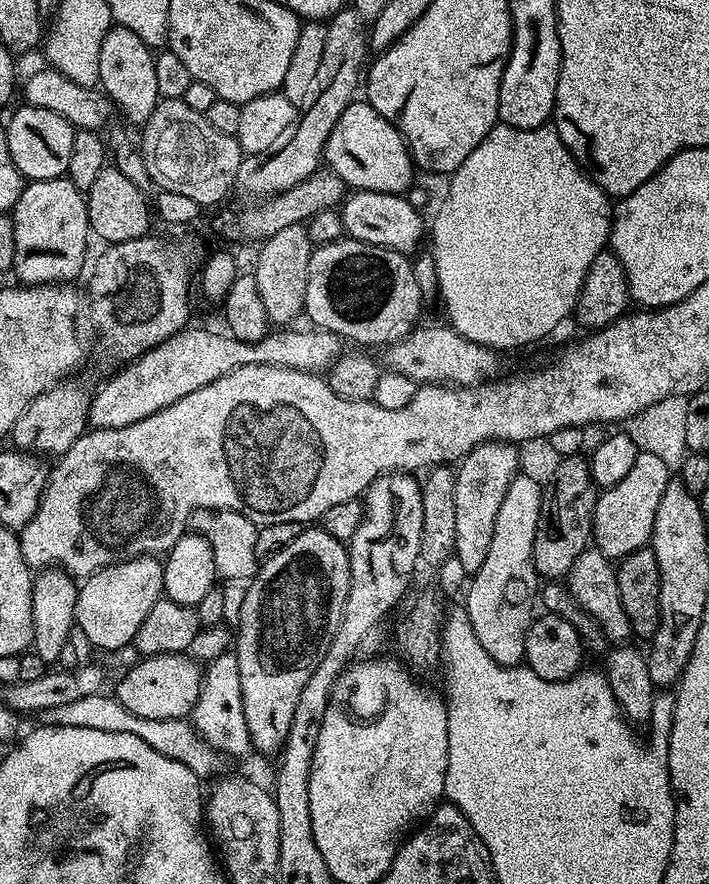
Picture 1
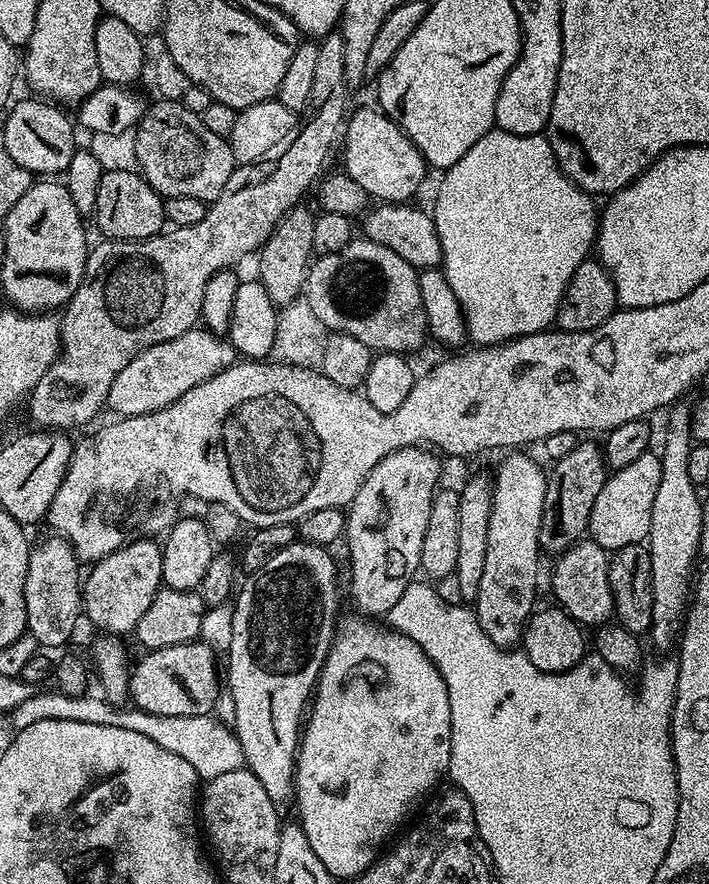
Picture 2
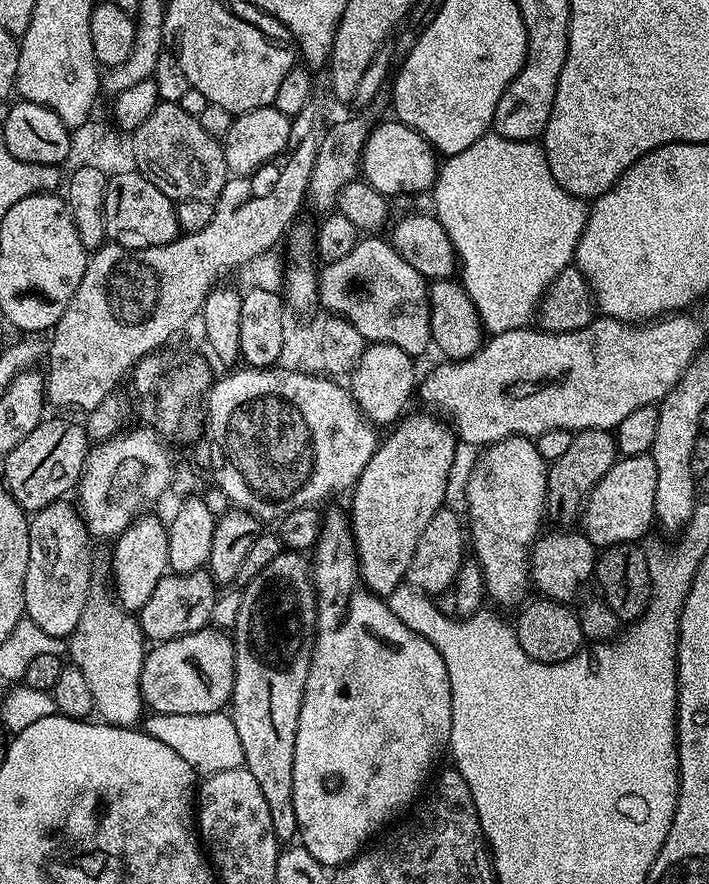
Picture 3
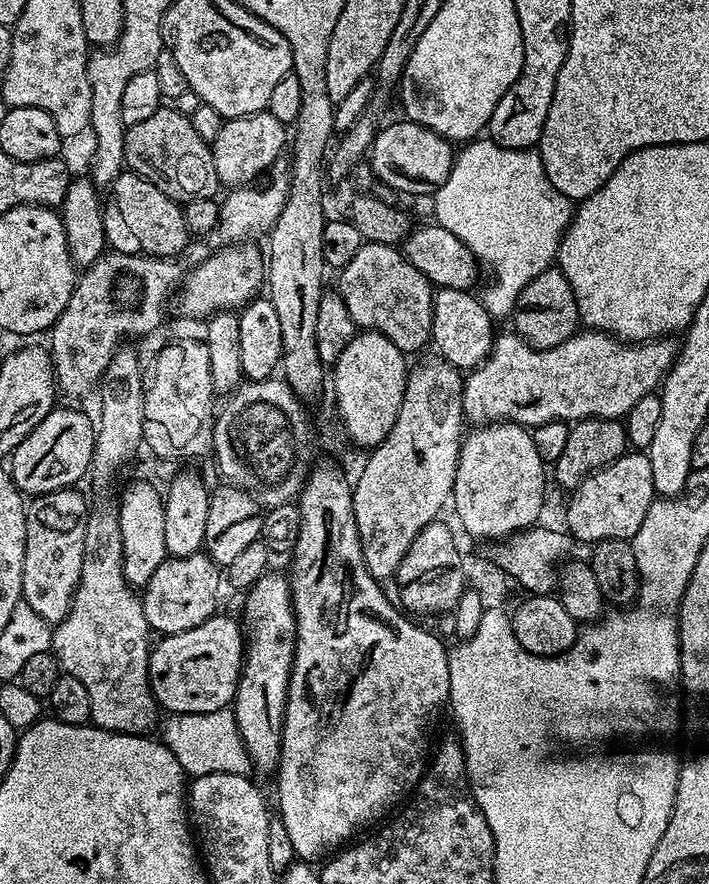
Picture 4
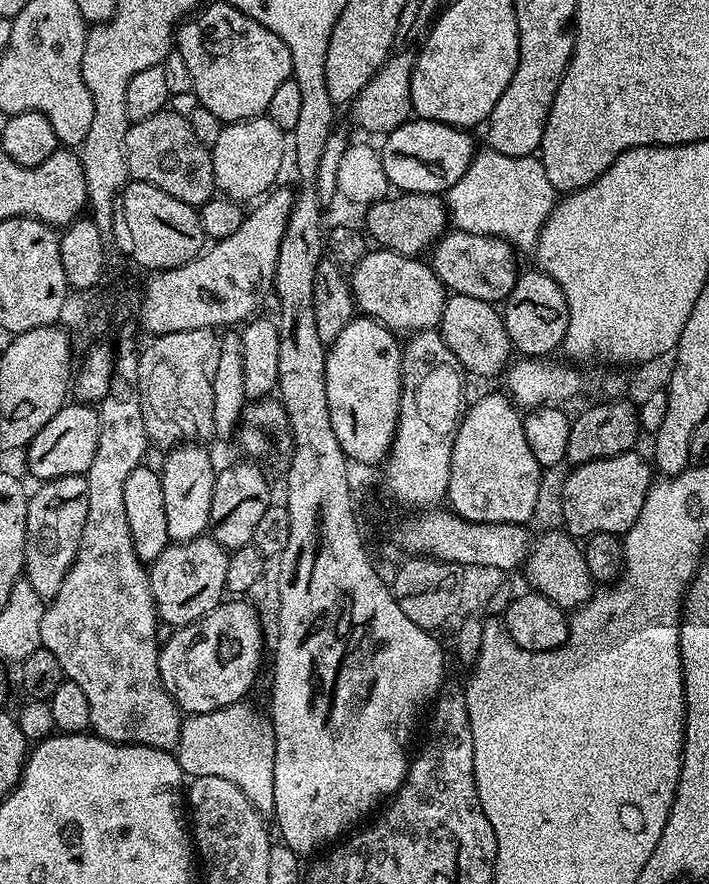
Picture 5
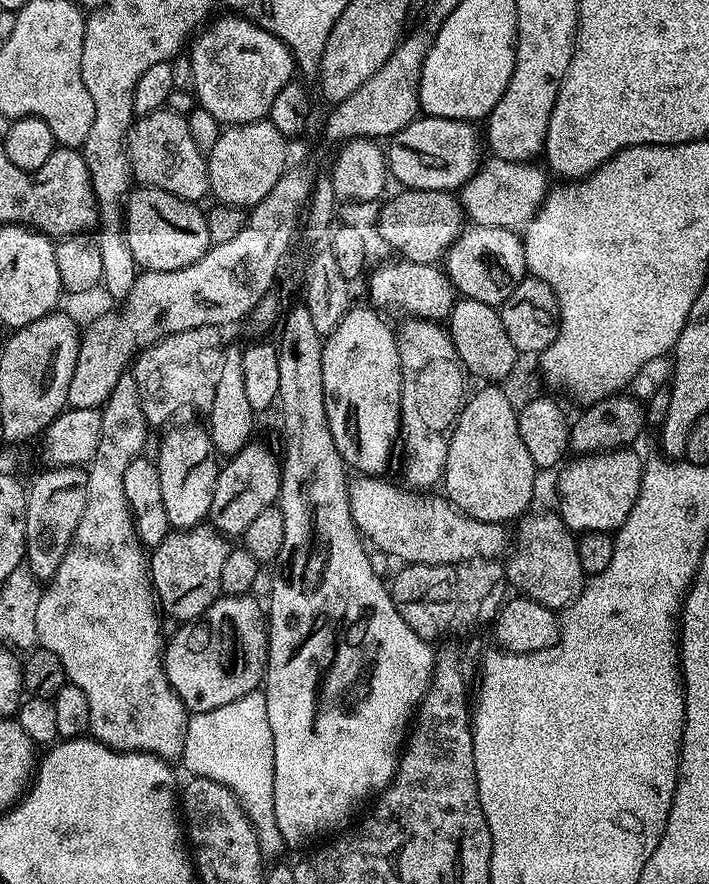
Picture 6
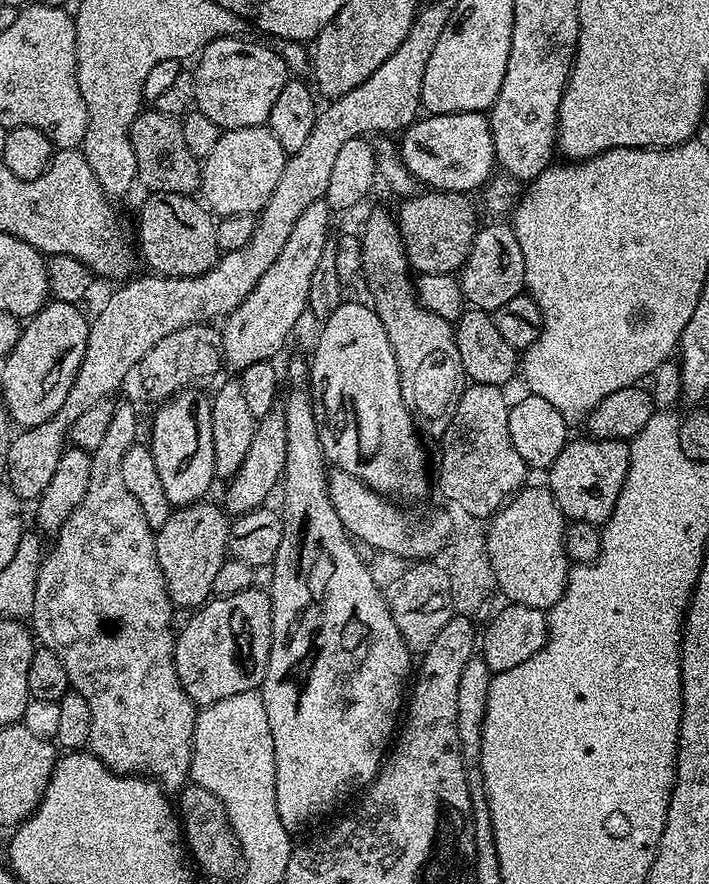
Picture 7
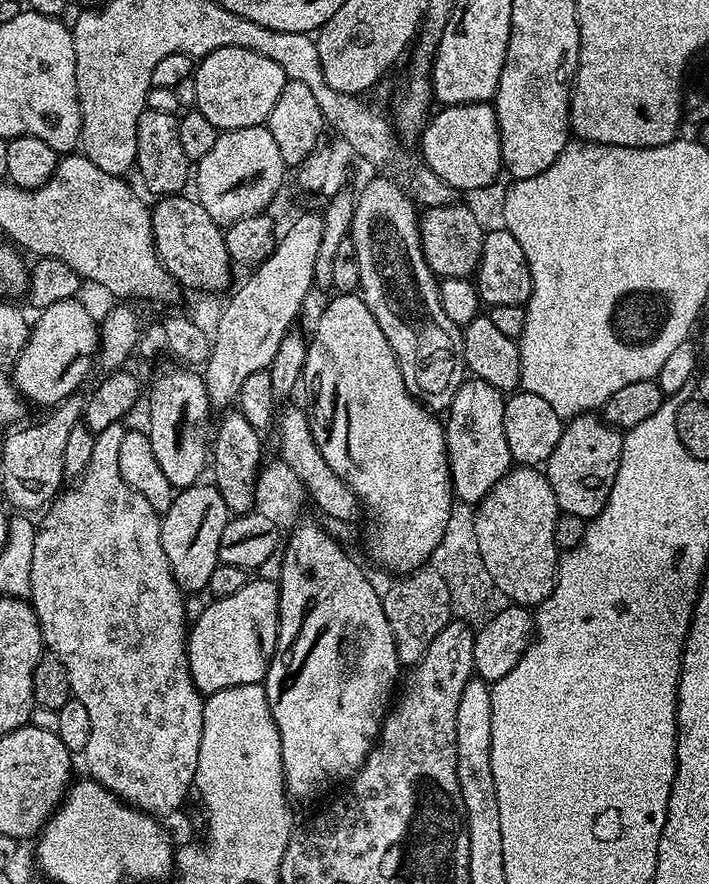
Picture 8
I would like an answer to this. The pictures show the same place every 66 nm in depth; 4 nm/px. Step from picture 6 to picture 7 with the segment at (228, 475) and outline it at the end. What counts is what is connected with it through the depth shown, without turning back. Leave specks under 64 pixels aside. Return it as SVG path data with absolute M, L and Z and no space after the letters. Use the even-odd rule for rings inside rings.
M278 394L270 411L256 423L254 439L250 444L249 453L242 466L229 481L226 492L225 509L233 515L244 515L255 508L261 507L274 486L279 485L286 464L286 402L287 397Z

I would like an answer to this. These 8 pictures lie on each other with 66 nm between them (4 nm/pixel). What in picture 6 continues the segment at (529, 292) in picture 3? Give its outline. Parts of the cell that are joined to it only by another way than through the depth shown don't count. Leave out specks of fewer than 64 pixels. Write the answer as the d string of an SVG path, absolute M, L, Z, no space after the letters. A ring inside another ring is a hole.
M485 159L476 169L476 173L464 183L458 196L467 219L473 225L493 224L499 228L513 230L527 225L536 215L546 195L544 176L536 166L532 162L519 164L509 160Z

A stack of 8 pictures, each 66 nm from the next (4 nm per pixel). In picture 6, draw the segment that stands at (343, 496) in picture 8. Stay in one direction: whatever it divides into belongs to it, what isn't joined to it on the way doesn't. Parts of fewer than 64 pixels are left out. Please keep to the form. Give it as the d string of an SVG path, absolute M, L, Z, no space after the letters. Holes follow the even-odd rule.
M356 474L348 482L350 514L361 537L373 549L381 548L386 555L404 560L400 562L405 565L455 566L505 555L510 544L510 532L509 529L507 532L504 524L487 524L465 516L443 495L428 496L432 494L409 490L407 487L399 488L388 480L380 479L384 478L376 474Z

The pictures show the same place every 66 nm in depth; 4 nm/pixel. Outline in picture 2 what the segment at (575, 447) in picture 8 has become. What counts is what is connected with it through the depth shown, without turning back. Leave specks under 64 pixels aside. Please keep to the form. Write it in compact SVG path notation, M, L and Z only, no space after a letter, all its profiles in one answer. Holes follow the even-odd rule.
M652 450L630 462L630 466L615 469L602 486L598 498L594 498L594 510L590 510L587 531L590 539L609 553L617 552L622 546L644 544L650 530L650 510L654 510L658 482L662 482L662 462Z

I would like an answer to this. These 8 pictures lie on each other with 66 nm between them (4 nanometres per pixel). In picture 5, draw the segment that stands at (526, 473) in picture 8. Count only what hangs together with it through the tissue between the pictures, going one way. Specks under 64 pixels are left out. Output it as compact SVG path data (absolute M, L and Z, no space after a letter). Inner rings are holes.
M559 531L544 532L533 539L528 558L522 565L522 573L528 579L527 587L531 591L539 592L560 608L575 610L591 598L594 581L590 570L586 570L583 547L567 531Z

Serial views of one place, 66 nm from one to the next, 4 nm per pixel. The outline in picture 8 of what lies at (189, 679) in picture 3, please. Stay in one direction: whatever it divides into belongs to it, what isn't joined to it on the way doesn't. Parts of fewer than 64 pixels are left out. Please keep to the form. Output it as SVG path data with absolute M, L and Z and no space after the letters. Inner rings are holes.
M249 579L242 590L230 594L230 598L212 600L200 612L200 617L191 621L188 630L188 665L194 678L194 686L201 694L211 694L234 686L259 684L263 681L276 652L276 639L280 629L280 585L275 579Z

